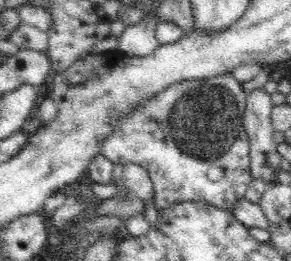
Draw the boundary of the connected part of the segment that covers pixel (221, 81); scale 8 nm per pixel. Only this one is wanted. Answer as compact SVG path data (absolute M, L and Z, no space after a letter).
M229 72L175 82L135 106L126 116L121 116L112 132L100 141L98 153L114 164L135 163L145 167L153 180L153 194L158 211L183 201L207 201L207 204L231 213L235 203L244 198L253 180L250 143L244 126L247 96L242 83L235 80Z

